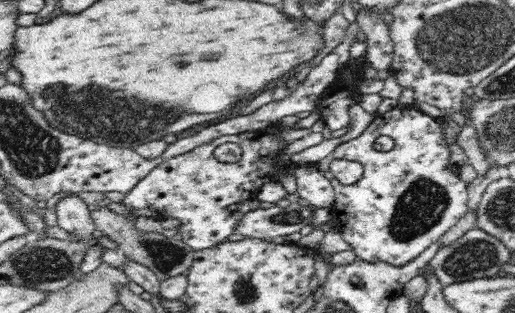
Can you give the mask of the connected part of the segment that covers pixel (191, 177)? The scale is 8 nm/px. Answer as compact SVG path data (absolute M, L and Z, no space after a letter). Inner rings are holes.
M272 123L262 130L248 131L238 135L222 135L205 143L204 145L195 147L192 151L183 155L178 155L156 167L150 175L140 180L127 194L121 203L129 208L129 212L136 216L154 217L160 219L174 217L180 221L179 232L182 240L187 243L193 250L200 252L214 247L219 243L228 241L230 235L237 233L240 220L244 213L238 211L230 211L228 205L232 203L240 203L248 201L248 199L257 199L258 192L263 185L270 182L281 181L283 177L296 178L297 191L302 199L306 199L310 206L314 209L325 207L330 208L335 200L335 191L331 181L320 172L319 165L316 163L306 163L303 165L292 164L290 161L282 167L274 165L274 161L278 161L278 157L286 151L286 143L280 139L280 131L288 129L277 123ZM223 143L237 143L242 148L242 157L238 163L220 163L214 159L214 149Z

